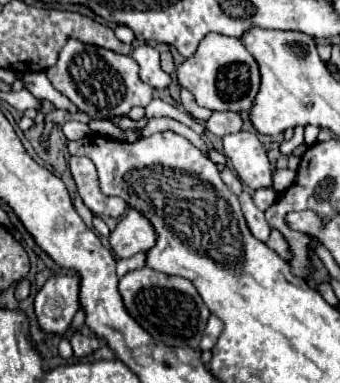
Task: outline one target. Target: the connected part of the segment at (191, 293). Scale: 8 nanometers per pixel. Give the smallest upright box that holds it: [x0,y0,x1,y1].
[119,267,211,347]

